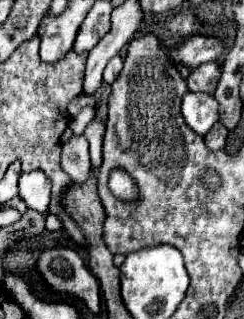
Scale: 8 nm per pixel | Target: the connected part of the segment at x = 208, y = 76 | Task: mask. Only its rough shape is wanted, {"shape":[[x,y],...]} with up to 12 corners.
{"shape":[[219,61],[203,63],[187,77],[189,91],[213,95]]}

